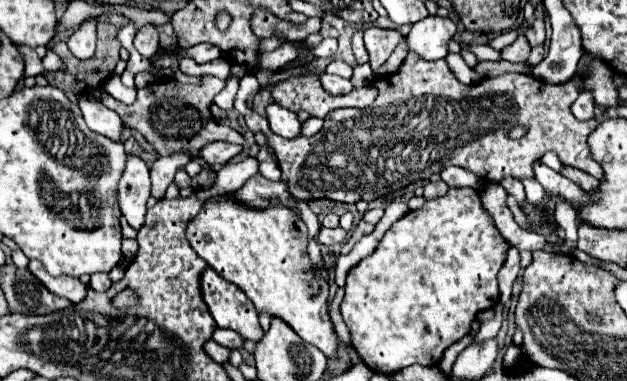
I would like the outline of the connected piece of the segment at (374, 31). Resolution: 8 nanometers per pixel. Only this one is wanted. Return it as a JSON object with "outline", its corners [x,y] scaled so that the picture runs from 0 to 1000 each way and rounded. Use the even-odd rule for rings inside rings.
{"outline":[[[585,68],[582,73],[582,126],[589,136],[589,168],[595,189],[617,163],[630,121],[643,105],[643,89],[636,79],[617,79],[617,73],[601,73],[601,68]]]}

